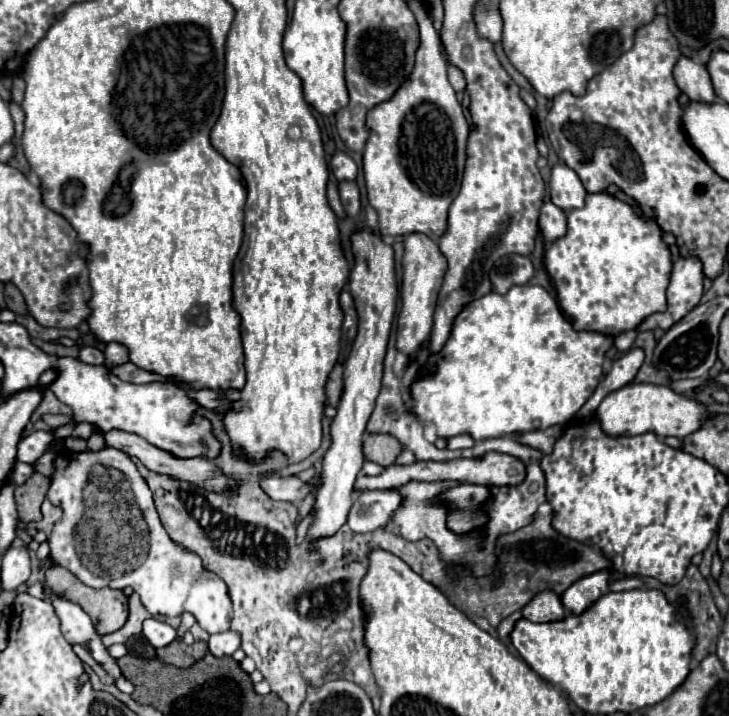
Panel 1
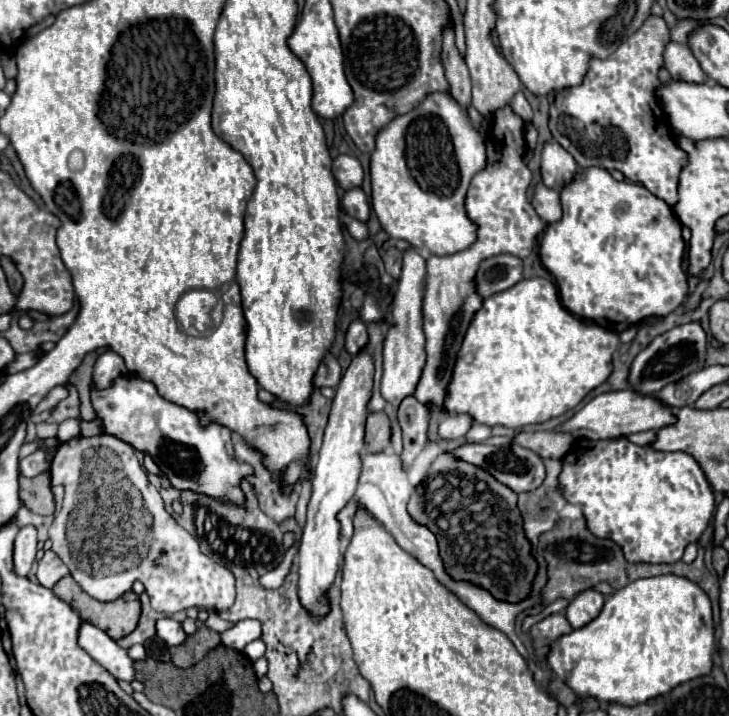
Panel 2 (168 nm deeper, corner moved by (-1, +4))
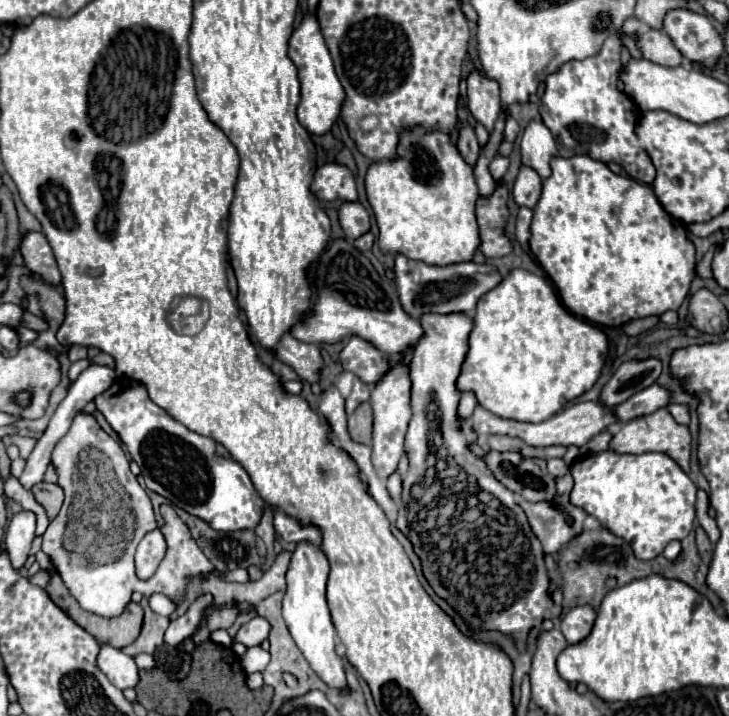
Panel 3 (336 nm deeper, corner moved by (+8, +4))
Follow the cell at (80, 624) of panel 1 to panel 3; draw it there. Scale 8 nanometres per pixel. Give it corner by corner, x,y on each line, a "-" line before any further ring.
102,645
100,655
98,655
98,667
122,691
138,685
138,667
134,659
124,655
120,649

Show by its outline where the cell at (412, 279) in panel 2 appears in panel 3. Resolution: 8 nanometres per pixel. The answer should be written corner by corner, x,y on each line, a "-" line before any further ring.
398,363
390,369
374,387
372,387
372,411
374,411
374,431
372,431
372,463
376,467
378,477
388,479
404,453
404,435
408,429
408,421
412,417
410,409
410,375
404,363

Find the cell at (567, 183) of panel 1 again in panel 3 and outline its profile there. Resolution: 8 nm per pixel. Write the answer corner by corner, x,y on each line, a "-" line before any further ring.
534,119
526,125
520,139
520,155
522,163
532,167
542,179
550,177
550,159
558,155
558,149
550,129
546,129
542,121

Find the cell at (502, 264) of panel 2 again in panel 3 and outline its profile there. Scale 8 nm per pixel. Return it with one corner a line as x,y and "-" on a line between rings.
396,255
396,267
394,267
394,285
402,303
402,309
414,319
420,321
424,313
472,313
476,309
478,299
494,289
502,281
500,273
492,265
482,263
456,263
446,267
432,267
422,261
408,259
404,255

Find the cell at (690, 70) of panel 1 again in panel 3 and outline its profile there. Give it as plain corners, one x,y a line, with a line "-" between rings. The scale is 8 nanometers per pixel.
648,29
644,33
638,33
634,41
642,57
652,63
658,63
664,67
676,67
682,63
682,53
674,47
670,37
658,29

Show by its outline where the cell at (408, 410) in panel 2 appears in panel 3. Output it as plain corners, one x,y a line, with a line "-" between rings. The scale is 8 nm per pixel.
398,473
390,475
390,477
388,477
388,481
386,481
386,489
388,489
390,497
392,497
396,503
400,503
400,493
402,493
402,477
400,477

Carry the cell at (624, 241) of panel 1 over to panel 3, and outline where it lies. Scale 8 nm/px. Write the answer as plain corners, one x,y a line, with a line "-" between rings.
586,155
552,157
550,167
552,175
542,181
542,195
532,215
530,249
558,287
562,303
574,315
604,327
678,309
696,275
696,249
686,235
686,225
662,209
652,187
616,175
606,163

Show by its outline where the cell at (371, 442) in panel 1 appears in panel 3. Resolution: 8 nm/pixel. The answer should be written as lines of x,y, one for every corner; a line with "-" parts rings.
368,401
360,403
358,409
348,417
348,431
350,437
358,443
372,443
372,407

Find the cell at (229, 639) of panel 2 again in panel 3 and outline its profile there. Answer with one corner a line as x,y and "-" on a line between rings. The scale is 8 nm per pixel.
254,617
250,623
242,625
236,639
240,643
244,643
246,647
254,647
260,645
262,641
266,641
270,635
270,623
264,617

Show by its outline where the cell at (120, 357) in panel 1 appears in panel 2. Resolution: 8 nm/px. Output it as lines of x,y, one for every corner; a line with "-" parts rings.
105,351
97,363
95,363
95,371
93,371
93,381
97,385
97,389
105,389
113,383
115,377
123,377
127,375
127,367
125,361
121,359
121,355
117,355
115,351

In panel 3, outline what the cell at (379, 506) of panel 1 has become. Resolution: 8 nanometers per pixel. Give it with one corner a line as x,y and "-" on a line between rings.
276,509
274,511
274,529
276,533
286,541
286,543
302,543
302,541
310,541
312,545
320,545
322,543
322,535
318,527
302,527
296,519
288,517
284,511

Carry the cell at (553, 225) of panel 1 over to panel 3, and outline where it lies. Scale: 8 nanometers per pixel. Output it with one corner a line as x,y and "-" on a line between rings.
520,167
520,173
514,181
514,187
512,187
512,197
518,205
524,205
528,209
534,209
538,199
540,199
540,193
542,193
542,179
538,177
538,173
530,167

